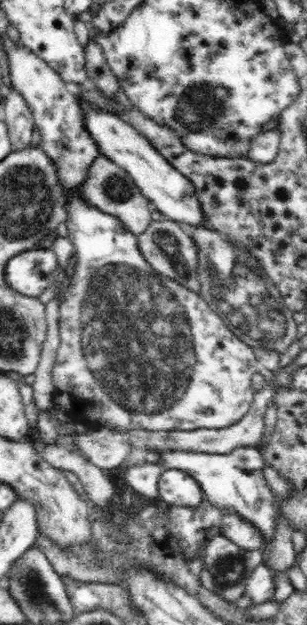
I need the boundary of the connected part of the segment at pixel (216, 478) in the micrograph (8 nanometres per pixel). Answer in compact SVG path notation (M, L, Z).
M257 446L238 447L228 454L206 454L190 451L160 451L162 465L165 468L187 472L200 485L205 498L217 508L236 513L252 522L263 535L265 543L270 542L278 510L274 504L272 489L263 475L264 458Z

